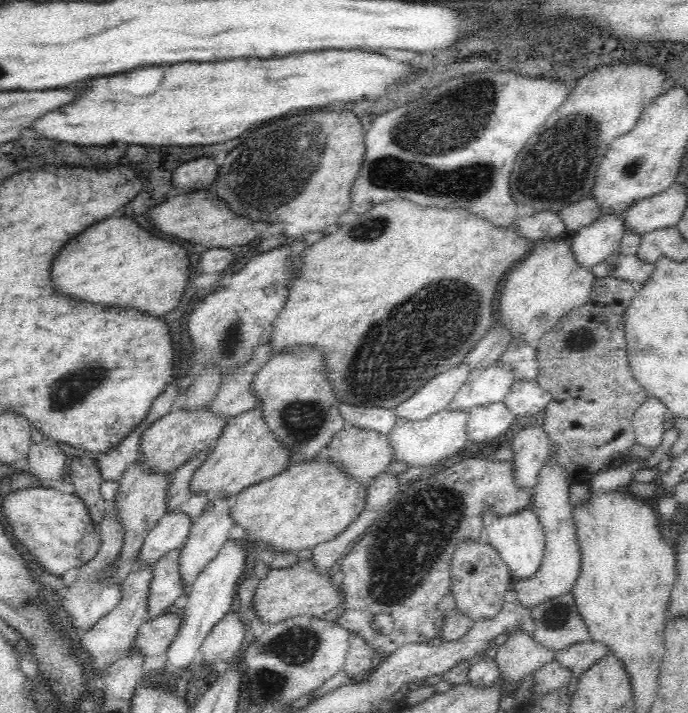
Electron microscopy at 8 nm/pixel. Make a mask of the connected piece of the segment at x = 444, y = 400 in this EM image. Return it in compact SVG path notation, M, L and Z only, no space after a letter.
M462 362L425 382L412 396L394 408L398 419L425 419L436 411L446 409L470 374Z

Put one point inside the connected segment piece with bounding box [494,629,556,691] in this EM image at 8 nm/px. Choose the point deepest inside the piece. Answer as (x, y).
(520, 655)

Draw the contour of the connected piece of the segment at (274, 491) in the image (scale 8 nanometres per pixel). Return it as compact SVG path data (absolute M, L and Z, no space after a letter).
M313 459L292 463L281 474L244 488L230 510L237 524L235 534L244 538L256 535L264 541L259 547L299 552L303 548L312 550L344 532L364 511L367 486L331 460Z

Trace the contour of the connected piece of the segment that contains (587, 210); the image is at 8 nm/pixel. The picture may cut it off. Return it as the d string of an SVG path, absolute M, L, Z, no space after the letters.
M591 192L583 199L565 205L558 213L564 221L568 235L576 232L579 228L592 224L601 215L600 207L596 204L596 199Z

